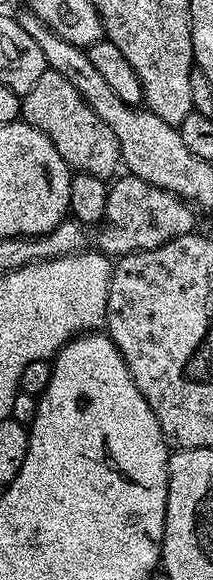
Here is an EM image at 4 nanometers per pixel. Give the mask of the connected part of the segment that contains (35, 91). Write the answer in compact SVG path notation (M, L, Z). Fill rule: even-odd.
M49 69L40 73L40 81L36 81L36 85L32 85L32 89L21 96L21 100L21 118L44 133L48 141L52 141L56 153L60 153L71 172L105 180L115 174L113 171L120 167L122 157L116 133L112 133L112 129L108 129L108 125L104 125L104 121L100 121L100 117L92 113L84 97L80 97L80 93L76 93L76 89L72 89L72 85L68 85L68 81L60 77L60 73Z

